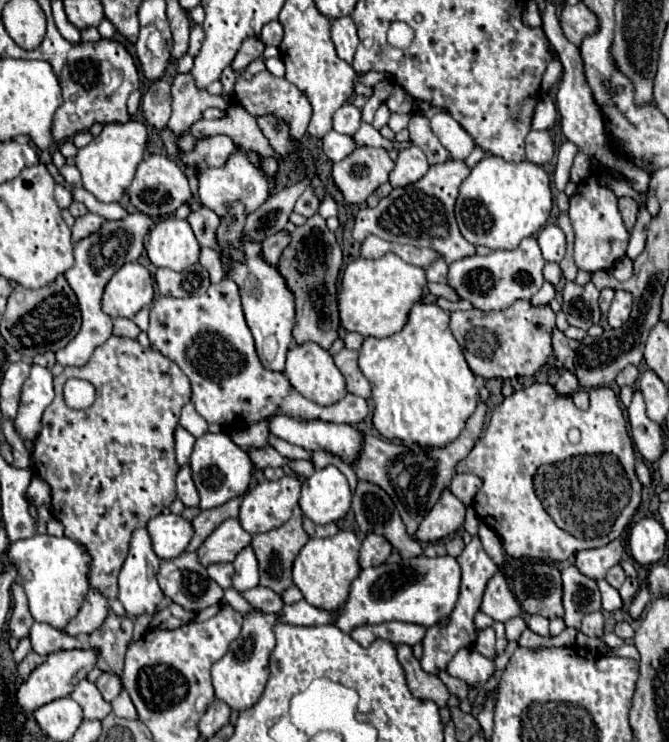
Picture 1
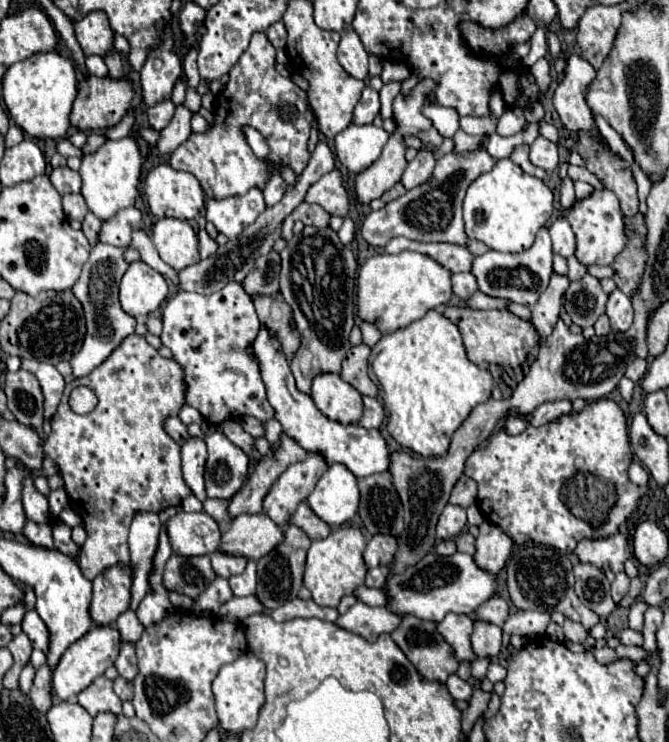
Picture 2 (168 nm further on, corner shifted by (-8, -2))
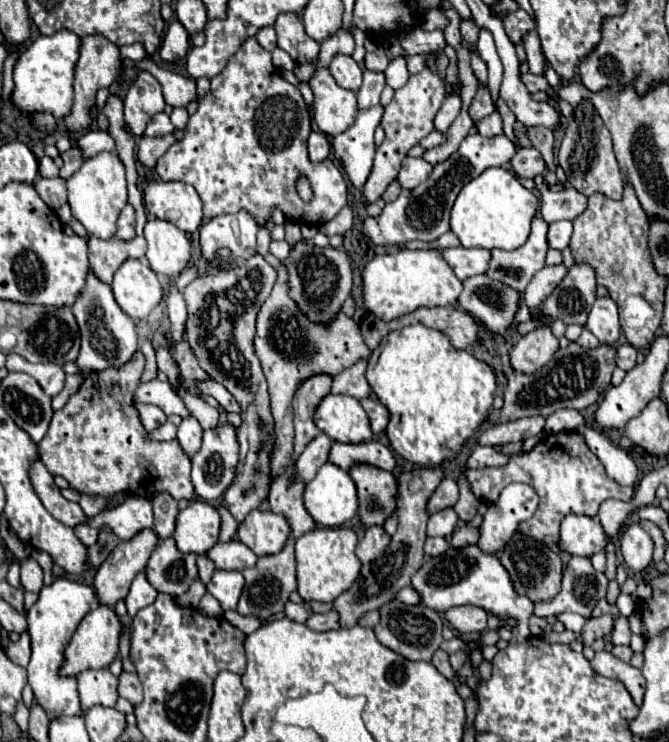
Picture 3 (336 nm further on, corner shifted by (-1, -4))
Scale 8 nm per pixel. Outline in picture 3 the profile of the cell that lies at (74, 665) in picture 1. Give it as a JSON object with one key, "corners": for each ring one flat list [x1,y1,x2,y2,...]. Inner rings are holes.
{"corners":[[99,604,93,608,77,626,77,632,73,634,71,644,65,650,65,664,63,664,63,674,79,674,87,668,105,668,109,666,117,654,119,654,119,638,123,632,123,624,119,616,115,614,113,608]]}

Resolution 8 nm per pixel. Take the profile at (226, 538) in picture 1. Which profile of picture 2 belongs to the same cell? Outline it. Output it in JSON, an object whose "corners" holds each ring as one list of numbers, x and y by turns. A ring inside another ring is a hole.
{"corners":[[264,514,236,516,230,528,222,534,220,552,258,560,282,542,282,528]]}

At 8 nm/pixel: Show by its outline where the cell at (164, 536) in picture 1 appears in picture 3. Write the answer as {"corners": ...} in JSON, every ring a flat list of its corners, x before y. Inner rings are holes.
{"corners":[[205,500,191,502,177,516,175,542,185,554,205,554,211,550,219,538,221,516,217,508]]}

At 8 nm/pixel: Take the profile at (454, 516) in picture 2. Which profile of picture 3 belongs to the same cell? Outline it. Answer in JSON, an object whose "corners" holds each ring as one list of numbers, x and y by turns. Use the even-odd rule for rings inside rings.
{"corners":[[445,508,441,512,435,512,429,516,427,522,427,536,443,536,449,538,457,526,457,514,453,508]]}

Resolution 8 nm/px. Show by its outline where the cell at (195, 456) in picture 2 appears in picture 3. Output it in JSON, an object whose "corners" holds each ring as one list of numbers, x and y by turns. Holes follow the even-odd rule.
{"corners":[[187,416,181,420,179,430,177,430,177,440,181,442,181,446,185,448,185,452,191,456,195,454,195,450,199,450,199,442,201,442,201,434,203,428,199,426,195,416]]}

